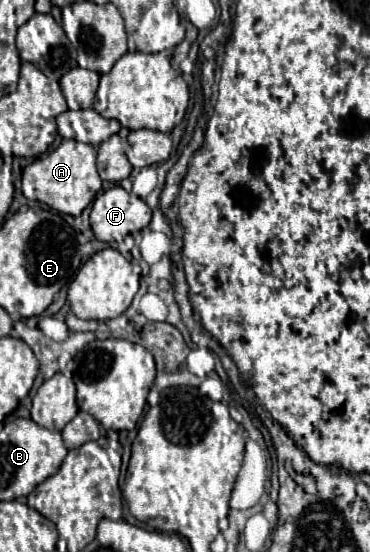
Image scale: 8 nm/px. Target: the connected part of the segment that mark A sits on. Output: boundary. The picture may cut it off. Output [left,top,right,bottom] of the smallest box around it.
[23,139,101,217]

